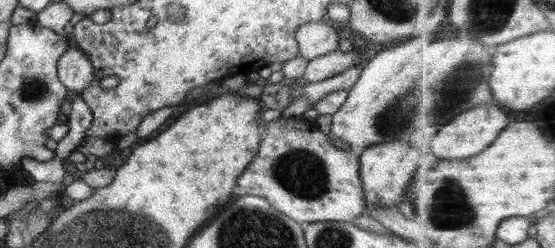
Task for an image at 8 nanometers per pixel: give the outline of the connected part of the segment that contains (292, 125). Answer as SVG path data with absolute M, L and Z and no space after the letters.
M284 114L278 120L274 122L266 123L266 130L262 131L262 137L260 143L260 153L256 155L256 159L248 165L248 169L244 169L244 173L238 177L238 185L248 193L248 195L255 195L258 197L263 197L276 211L280 211L280 213L284 213L284 215L288 215L290 219L294 219L294 221L354 221L357 217L362 215L365 211L364 205L364 190L362 185L362 180L360 179L359 172L359 157L356 154L350 152L350 150L338 149L336 145L334 145L326 133L323 133L318 129L318 125L315 121L311 122L310 120L306 120L303 117L289 117Z

